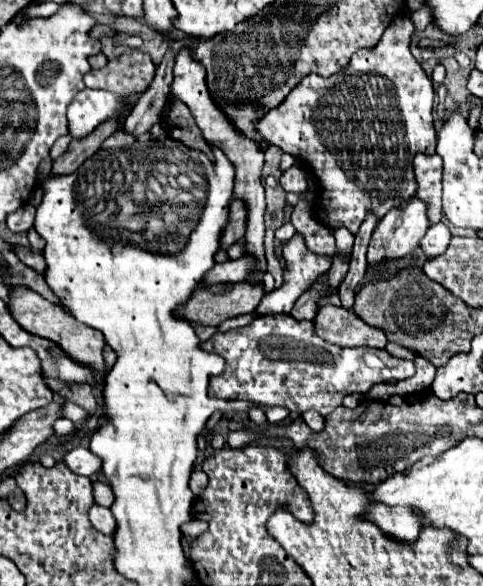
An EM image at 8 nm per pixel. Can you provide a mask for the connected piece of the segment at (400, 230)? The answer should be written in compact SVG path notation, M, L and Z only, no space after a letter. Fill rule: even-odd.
M412 197L404 207L388 211L376 225L370 245L368 245L368 263L380 263L386 259L400 259L410 255L418 245L420 239L426 235L430 227L428 219L428 205L420 197Z

